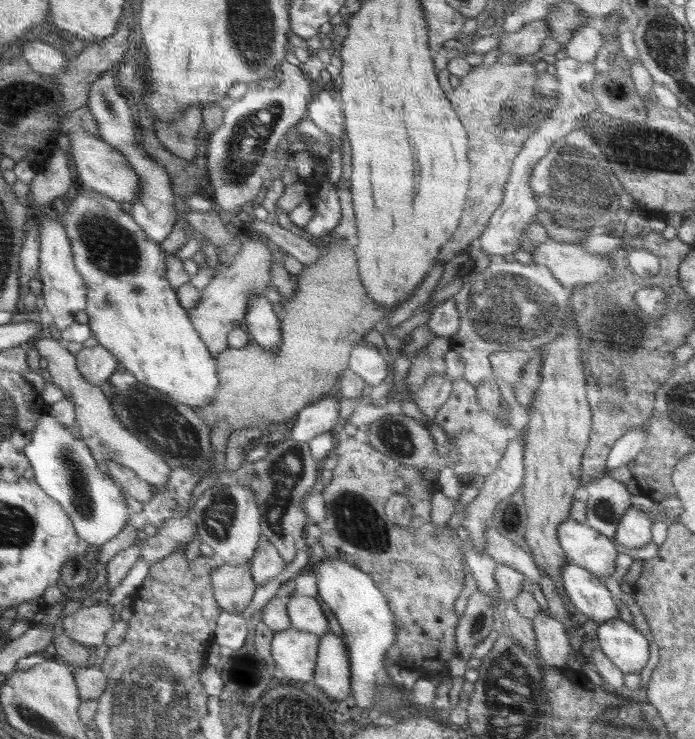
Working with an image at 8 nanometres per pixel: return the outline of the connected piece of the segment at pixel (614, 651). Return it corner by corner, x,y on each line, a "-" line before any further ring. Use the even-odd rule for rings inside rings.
620,618
597,628
596,640
602,652
624,673
640,673
649,658
649,643
636,628

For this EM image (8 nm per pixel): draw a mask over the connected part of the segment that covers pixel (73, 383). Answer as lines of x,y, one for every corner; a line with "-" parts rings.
37,338
32,341
33,348
48,361
46,374
50,384
56,384
64,393
66,398
70,398
76,406
75,422
78,423
78,434
93,452
96,461
103,464
106,460
118,462
133,470
143,481
162,488
168,477
171,468
164,462
164,459
150,448
144,446
138,437
130,433
122,422
116,417
110,398
105,386
97,387
88,383
77,370
77,359
68,351
67,347
60,345
60,341
54,338

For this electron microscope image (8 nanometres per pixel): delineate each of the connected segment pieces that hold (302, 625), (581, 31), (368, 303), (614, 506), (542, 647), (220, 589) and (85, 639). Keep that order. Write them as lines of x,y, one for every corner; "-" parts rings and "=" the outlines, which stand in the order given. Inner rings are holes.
292,595
287,604
291,625
299,631
311,632
319,637
328,634
329,624
321,607
315,597
=
589,19
579,26
571,40
565,45
567,56
578,62
594,62
605,42
599,32
599,25
599,21
=
337,240
330,247
323,248
321,258
314,265
305,266
298,279
298,293
286,298
282,305
279,315
282,342
274,352
250,342
244,348
226,348
217,357
219,385
216,396
210,404
194,408
196,415
208,424
210,430
222,420
229,423
232,432
251,426
265,429
270,424
286,422
310,403
319,401
330,392
337,377
348,369
351,349
363,342
364,335
374,330
377,322
383,319
382,316
390,312
378,308
372,300
366,298
356,270
356,256
348,240
=
608,475
585,482
588,491
586,523
614,540
618,522
634,506
626,483
=
540,609
533,618
533,629
536,637
536,656
544,670
550,666
563,667
571,658
576,660
576,654
570,647
561,622
=
224,563
210,573
214,598
221,610
242,613
252,602
258,585
252,578
250,564
228,565
=
110,603
81,607
64,616
64,634
85,647
98,647
104,643
106,632
114,626
114,612

